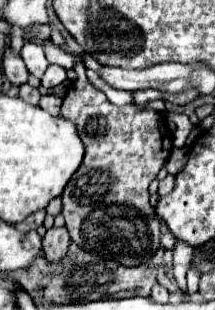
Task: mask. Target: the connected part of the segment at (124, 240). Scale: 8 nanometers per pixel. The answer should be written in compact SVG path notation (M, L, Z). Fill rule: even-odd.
M82 61L74 65L76 81L72 81L62 103L62 117L78 127L84 143L84 161L72 175L62 193L62 215L66 229L76 245L88 253L112 259L124 267L146 263L160 247L162 223L154 213L154 241L148 231L152 205L148 201L148 185L166 163L172 149L172 133L164 125L164 117L136 103L124 107L112 105L106 95L86 79Z

